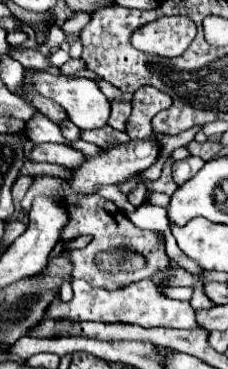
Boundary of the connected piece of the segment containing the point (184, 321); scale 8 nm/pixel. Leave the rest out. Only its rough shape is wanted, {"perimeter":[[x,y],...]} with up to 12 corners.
{"perimeter":[[73,279],[46,319],[200,329],[188,301],[154,281],[106,291]]}

